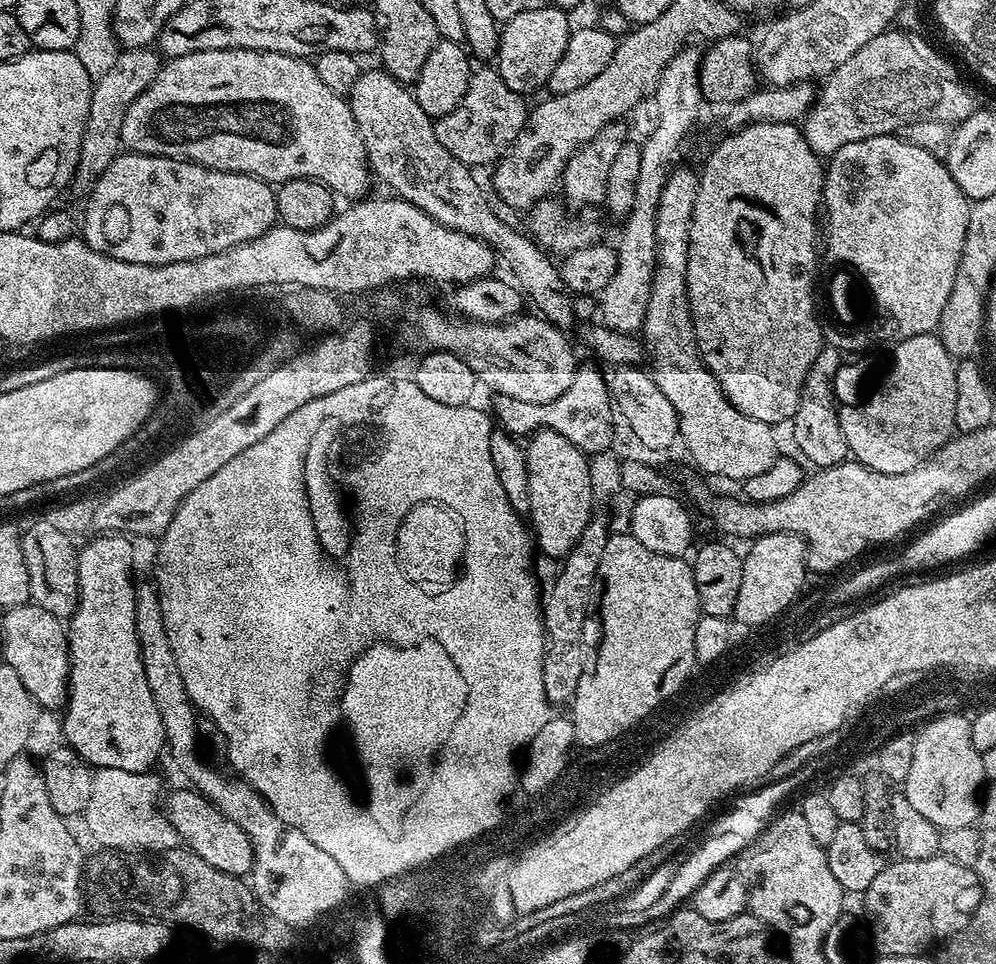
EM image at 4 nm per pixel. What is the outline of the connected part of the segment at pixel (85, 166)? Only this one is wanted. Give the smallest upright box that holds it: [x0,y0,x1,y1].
[70,47,161,197]

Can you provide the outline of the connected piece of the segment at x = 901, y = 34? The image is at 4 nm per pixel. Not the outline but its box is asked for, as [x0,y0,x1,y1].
[802,30,978,158]

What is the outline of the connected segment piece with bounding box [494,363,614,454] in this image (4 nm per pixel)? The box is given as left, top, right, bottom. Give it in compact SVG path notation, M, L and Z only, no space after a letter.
M581 363L570 386L566 386L566 394L554 398L554 402L531 404L509 396L496 396L494 402L496 402L496 416L500 419L499 427L511 430L513 433L524 432L523 434L531 434L538 428L549 428L572 442L585 454L606 451L612 444L614 405L612 395L608 393L605 373L603 371L600 373L595 368L597 365L592 364Z

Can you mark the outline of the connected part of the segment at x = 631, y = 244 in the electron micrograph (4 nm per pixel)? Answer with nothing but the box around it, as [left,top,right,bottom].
[598,46,701,334]

